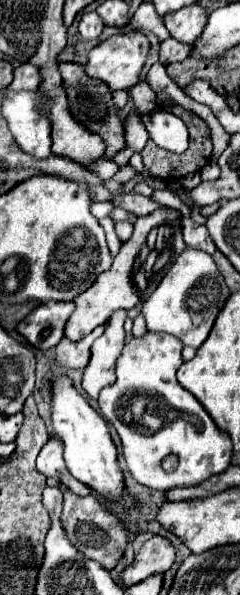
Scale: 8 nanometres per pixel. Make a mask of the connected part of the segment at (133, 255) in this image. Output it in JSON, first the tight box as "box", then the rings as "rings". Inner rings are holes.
{"box":[64,208,186,342],"rings":[[[158,208],[156,212],[152,212],[152,216],[138,218],[134,222],[132,238],[122,244],[120,252],[114,256],[112,268],[102,272],[86,292],[82,292],[80,296],[74,298],[76,308],[64,326],[64,336],[72,342],[78,342],[86,334],[90,334],[96,326],[104,324],[108,320],[110,312],[120,310],[120,308],[128,310],[128,308],[142,304],[158,286],[160,276],[164,276],[164,270],[166,270],[166,266],[170,266],[174,254],[182,252],[184,248],[186,248],[186,244],[182,240],[182,232],[180,232],[180,212],[178,210]],[[150,232],[156,232],[158,240],[154,240],[154,244],[150,242],[150,250],[148,250],[146,242],[148,242]],[[142,246],[144,246],[144,260],[142,260]]]}

